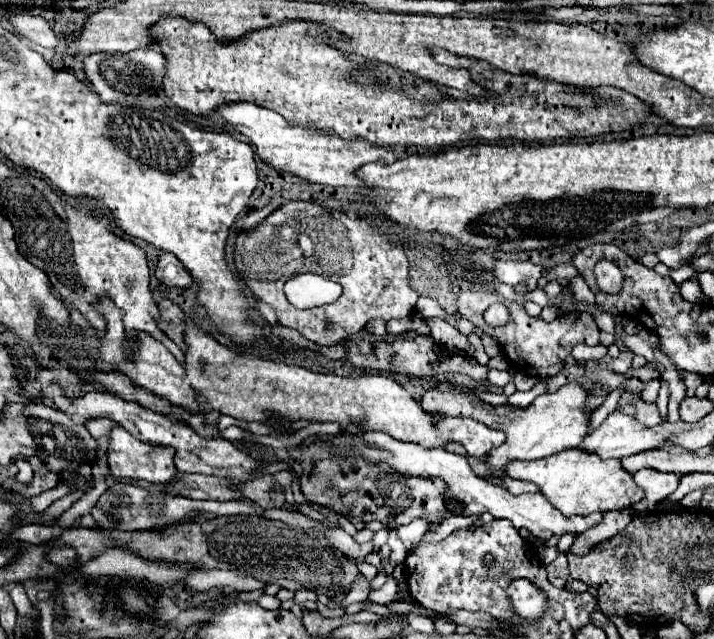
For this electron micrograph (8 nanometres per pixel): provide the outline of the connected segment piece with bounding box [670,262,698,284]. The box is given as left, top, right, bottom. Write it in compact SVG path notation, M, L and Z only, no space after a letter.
M688 262L688 264L682 264L680 268L670 268L670 278L672 278L676 284L682 284L684 280L688 280L688 278L692 278L692 276L696 276L696 274L698 274L698 270L692 268L690 262Z

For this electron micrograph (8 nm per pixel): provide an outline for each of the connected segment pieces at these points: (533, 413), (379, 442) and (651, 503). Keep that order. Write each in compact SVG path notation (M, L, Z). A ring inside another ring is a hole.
M572 382L556 390L554 394L542 394L538 396L530 406L526 408L514 408L514 406L490 406L478 400L472 394L462 392L438 392L438 390L426 390L422 396L422 408L426 412L440 412L444 416L458 416L458 418L474 418L494 430L502 430L506 434L506 440L502 446L494 448L486 456L488 474L494 478L506 476L506 466L512 460L538 460L544 456L552 456L562 450L578 448L588 434L588 422L590 414L584 410L584 402L588 398L586 388Z
M370 430L366 434L356 434L356 436L350 436L350 434L336 436L332 440L332 444L338 446L340 450L362 454L364 458L384 460L396 472L400 472L404 476L408 474L408 476L434 476L434 478L442 478L448 484L446 506L448 506L448 510L452 514L470 516L470 514L484 514L484 512L488 512L494 518L510 520L516 530L520 530L520 528L530 530L532 536L542 538L542 540L550 540L552 536L562 536L562 534L582 534L584 530L588 530L588 528L592 528L592 526L602 522L602 514L564 516L560 510L550 506L550 502L546 500L544 494L520 494L520 496L514 496L508 490L504 490L502 486L496 486L496 484L486 482L484 478L476 476L472 472L472 468L468 466L464 456L450 454L450 452L438 450L438 448L424 448L424 446L418 446L418 444L398 442L398 440L390 438L386 432ZM370 444L376 444L378 448L372 448Z
M638 470L634 474L634 480L646 492L646 496L634 506L636 514L652 512L656 508L656 504L666 500L680 484L678 474L666 474L666 472L658 472L658 470Z

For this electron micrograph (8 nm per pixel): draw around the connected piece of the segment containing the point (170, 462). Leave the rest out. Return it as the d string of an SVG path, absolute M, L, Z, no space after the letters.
M120 426L112 430L112 440L108 448L108 468L114 478L146 480L150 484L168 484L178 476L178 470L174 466L174 450L170 450L168 446L154 446L140 442Z

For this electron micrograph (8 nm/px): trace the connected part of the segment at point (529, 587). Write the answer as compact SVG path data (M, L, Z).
M524 578L514 580L508 586L508 596L510 602L516 610L516 614L524 616L524 618L540 618L546 612L546 594L542 590L538 590L532 582L526 582Z

